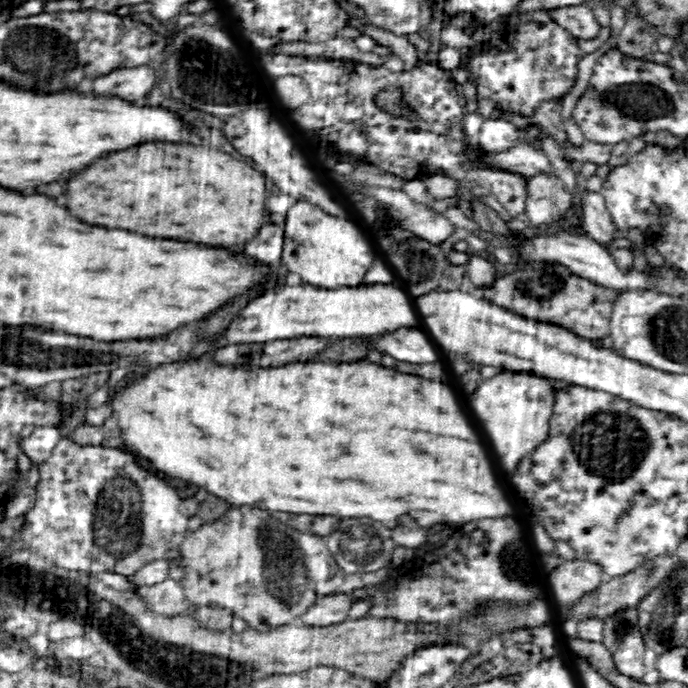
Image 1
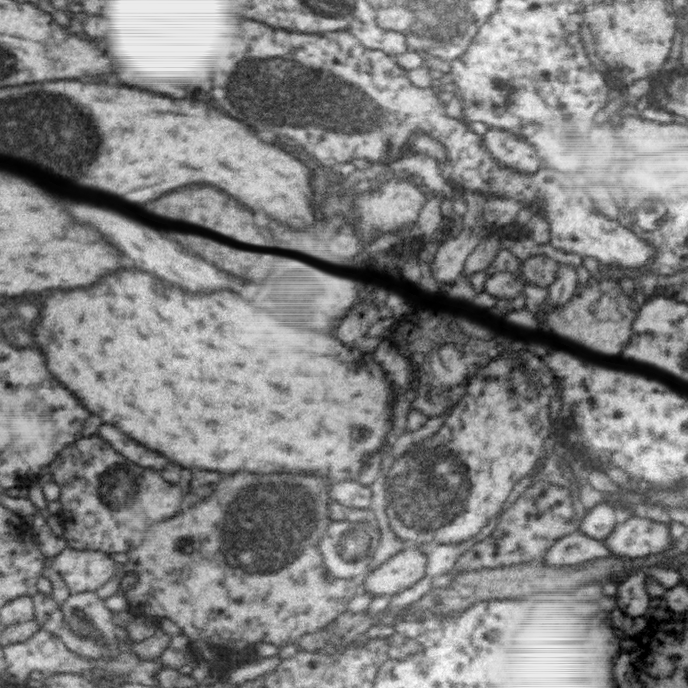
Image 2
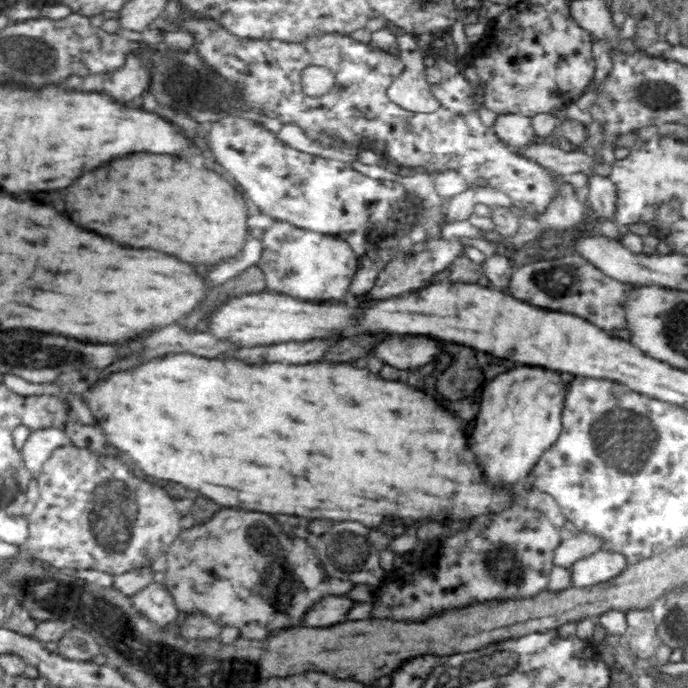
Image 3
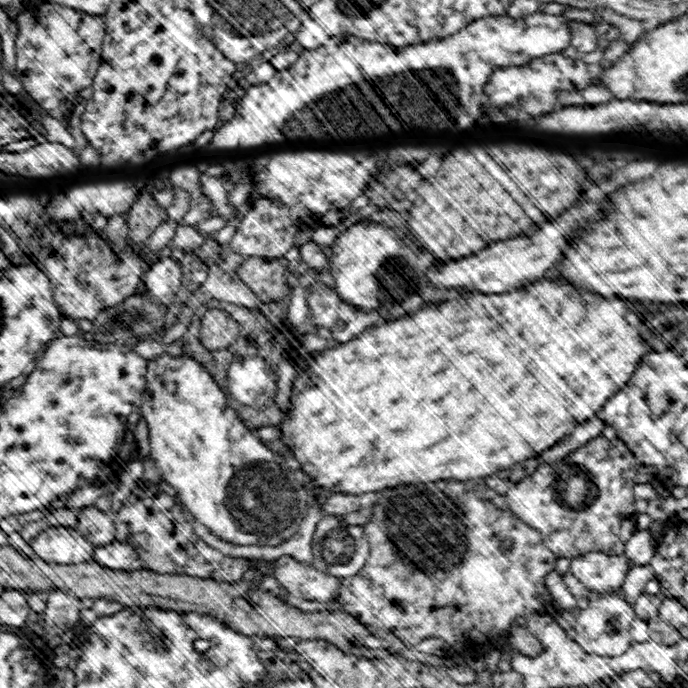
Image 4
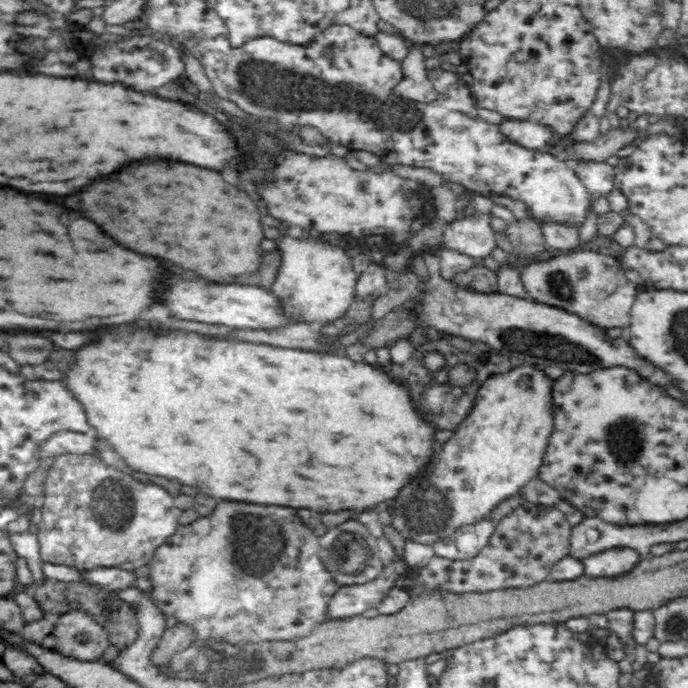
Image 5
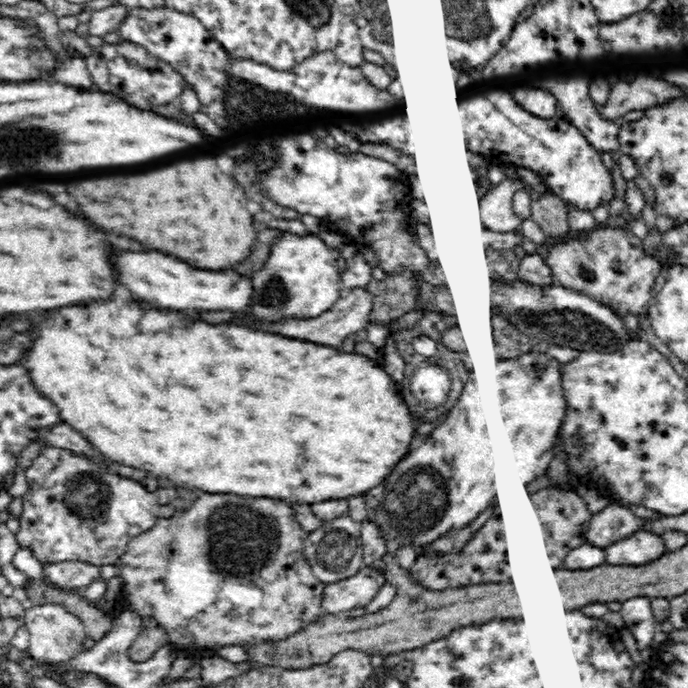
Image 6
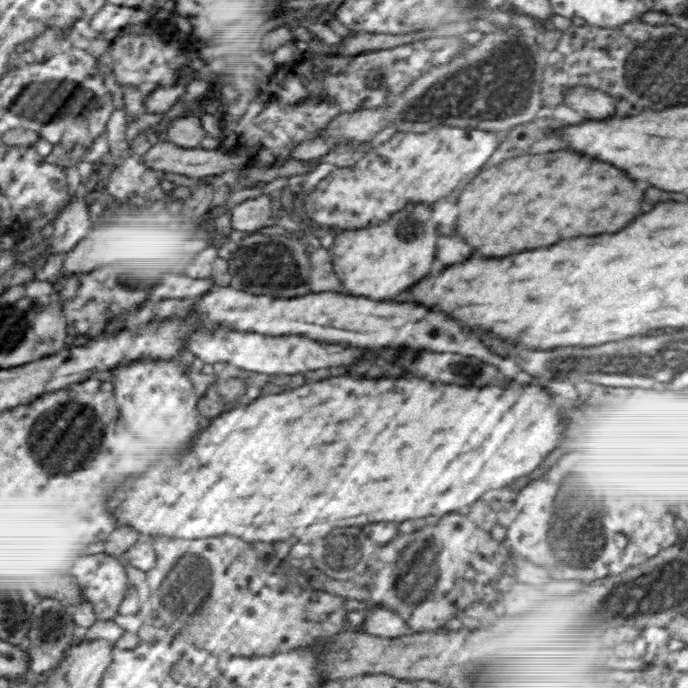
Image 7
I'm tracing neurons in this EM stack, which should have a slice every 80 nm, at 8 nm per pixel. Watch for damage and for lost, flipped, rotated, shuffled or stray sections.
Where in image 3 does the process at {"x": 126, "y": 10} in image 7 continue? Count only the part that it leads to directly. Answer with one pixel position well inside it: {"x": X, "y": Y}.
{"x": 592, "y": 13}

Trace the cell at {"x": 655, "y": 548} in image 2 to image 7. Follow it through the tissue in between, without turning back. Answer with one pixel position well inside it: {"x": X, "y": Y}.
{"x": 104, "y": 578}

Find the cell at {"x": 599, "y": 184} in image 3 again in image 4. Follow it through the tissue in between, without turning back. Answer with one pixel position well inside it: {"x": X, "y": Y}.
{"x": 158, "y": 85}

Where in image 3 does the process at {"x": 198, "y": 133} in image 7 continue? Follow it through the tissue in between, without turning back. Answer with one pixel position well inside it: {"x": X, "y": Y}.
{"x": 517, "y": 131}

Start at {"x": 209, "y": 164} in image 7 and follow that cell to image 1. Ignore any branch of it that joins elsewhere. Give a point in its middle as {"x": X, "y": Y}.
{"x": 521, "y": 159}

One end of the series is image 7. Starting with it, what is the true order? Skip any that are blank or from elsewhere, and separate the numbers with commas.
7, 1, 3, 5, 6, 4, 2

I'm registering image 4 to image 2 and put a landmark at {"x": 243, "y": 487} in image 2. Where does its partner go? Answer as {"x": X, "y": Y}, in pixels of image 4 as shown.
{"x": 448, "y": 488}

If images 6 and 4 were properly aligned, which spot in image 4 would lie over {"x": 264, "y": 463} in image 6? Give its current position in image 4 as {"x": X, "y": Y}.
{"x": 408, "y": 457}

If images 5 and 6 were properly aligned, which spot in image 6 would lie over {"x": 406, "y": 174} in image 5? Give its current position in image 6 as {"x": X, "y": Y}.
{"x": 380, "y": 158}

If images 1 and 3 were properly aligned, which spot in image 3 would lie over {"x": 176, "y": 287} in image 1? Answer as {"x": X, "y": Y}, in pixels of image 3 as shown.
{"x": 160, "y": 295}

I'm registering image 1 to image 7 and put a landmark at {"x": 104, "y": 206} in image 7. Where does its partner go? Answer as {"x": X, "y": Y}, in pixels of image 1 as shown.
{"x": 572, "y": 212}

